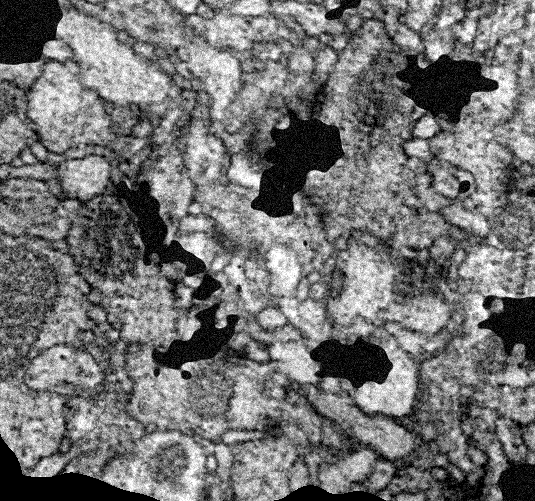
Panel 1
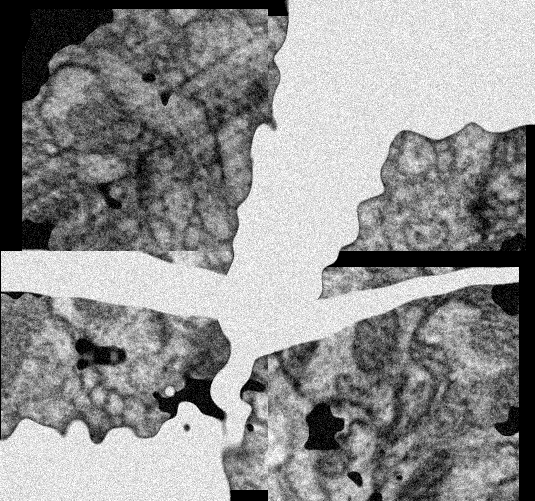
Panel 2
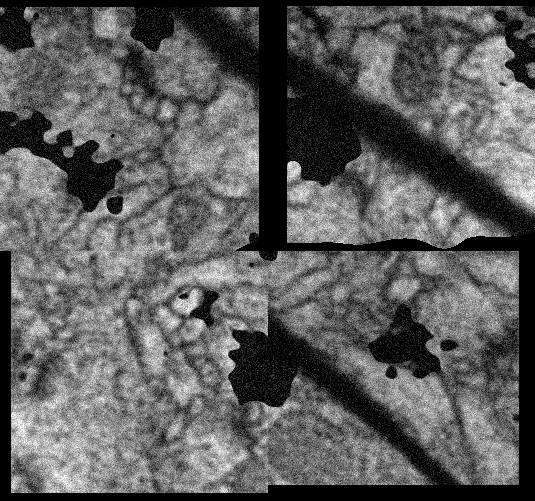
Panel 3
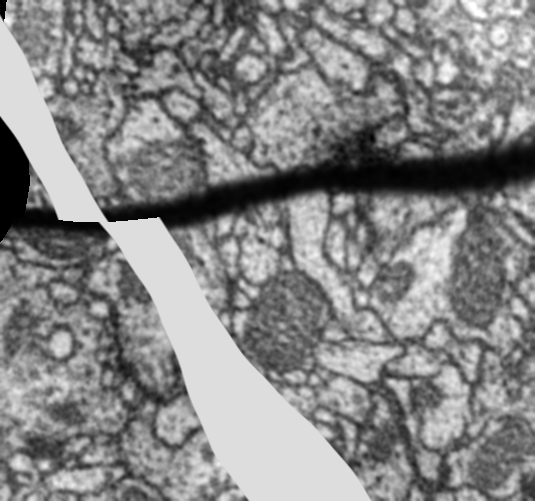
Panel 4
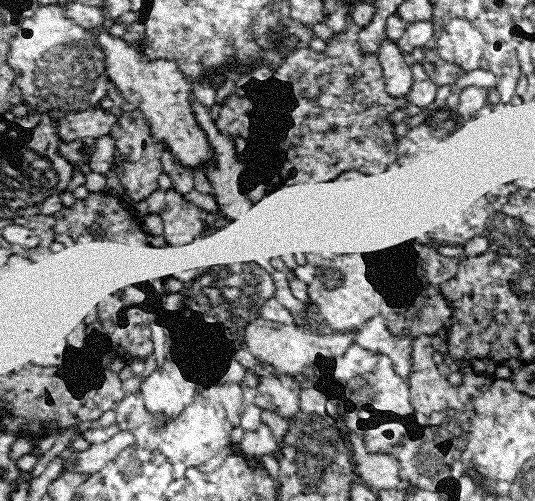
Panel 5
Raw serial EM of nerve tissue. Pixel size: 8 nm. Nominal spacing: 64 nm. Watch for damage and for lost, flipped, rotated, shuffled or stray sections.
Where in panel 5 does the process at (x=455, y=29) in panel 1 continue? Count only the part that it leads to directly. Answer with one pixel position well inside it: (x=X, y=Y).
(x=419, y=8)

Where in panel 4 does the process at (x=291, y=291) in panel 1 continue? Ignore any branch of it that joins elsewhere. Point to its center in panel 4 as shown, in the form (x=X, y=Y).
(x=335, y=246)

